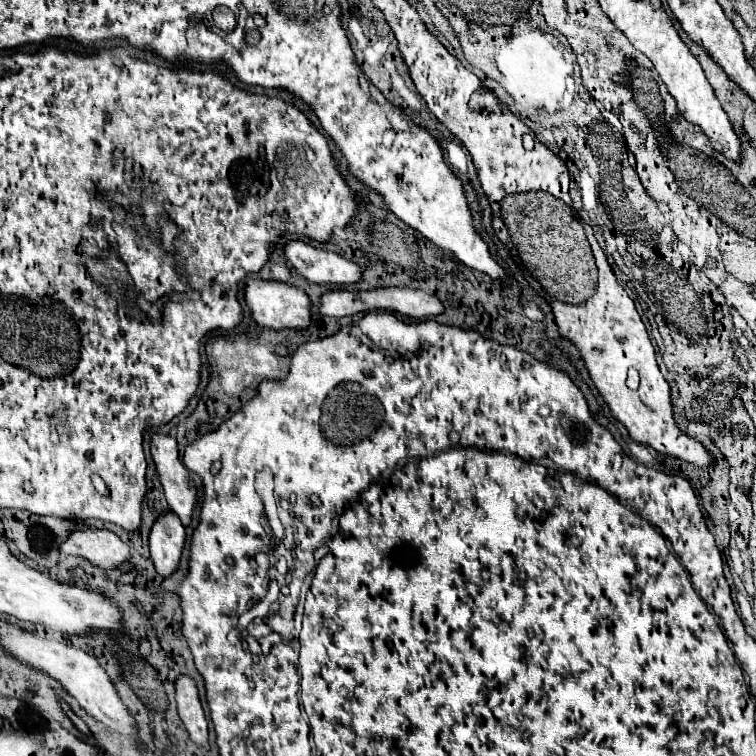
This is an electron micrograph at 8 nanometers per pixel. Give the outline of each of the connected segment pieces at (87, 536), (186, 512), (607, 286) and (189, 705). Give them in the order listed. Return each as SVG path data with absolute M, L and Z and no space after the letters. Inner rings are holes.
M73 530L59 546L63 554L83 556L99 568L117 568L129 560L129 546L111 530Z
M167 434L151 436L151 454L157 466L159 482L165 490L169 508L181 518L185 526L191 522L193 508L197 504L197 490L189 478L189 470L179 460L177 440Z
M585 228L589 244L595 254L595 262L599 268L599 286L597 292L583 304L569 306L561 304L557 300L551 300L551 310L555 316L557 332L563 340L571 342L589 370L589 376L593 384L597 386L599 394L607 402L611 414L627 428L629 436L635 442L647 444L655 448L659 454L681 458L685 462L691 462L695 466L707 466L713 462L709 452L693 438L685 436L675 420L673 420L673 410L671 410L671 400L669 400L669 384L665 382L657 360L655 360L655 350L649 340L647 328L635 310L633 300L627 296L627 292L621 288L621 284L615 280L613 270L607 262L605 252L601 250L599 242L593 238L591 228ZM635 366L639 372L639 388L631 390L627 388L627 370Z
M179 676L175 680L175 702L179 710L179 718L183 720L191 740L203 748L209 746L207 742L207 720L201 708L199 692L195 682L189 676Z

